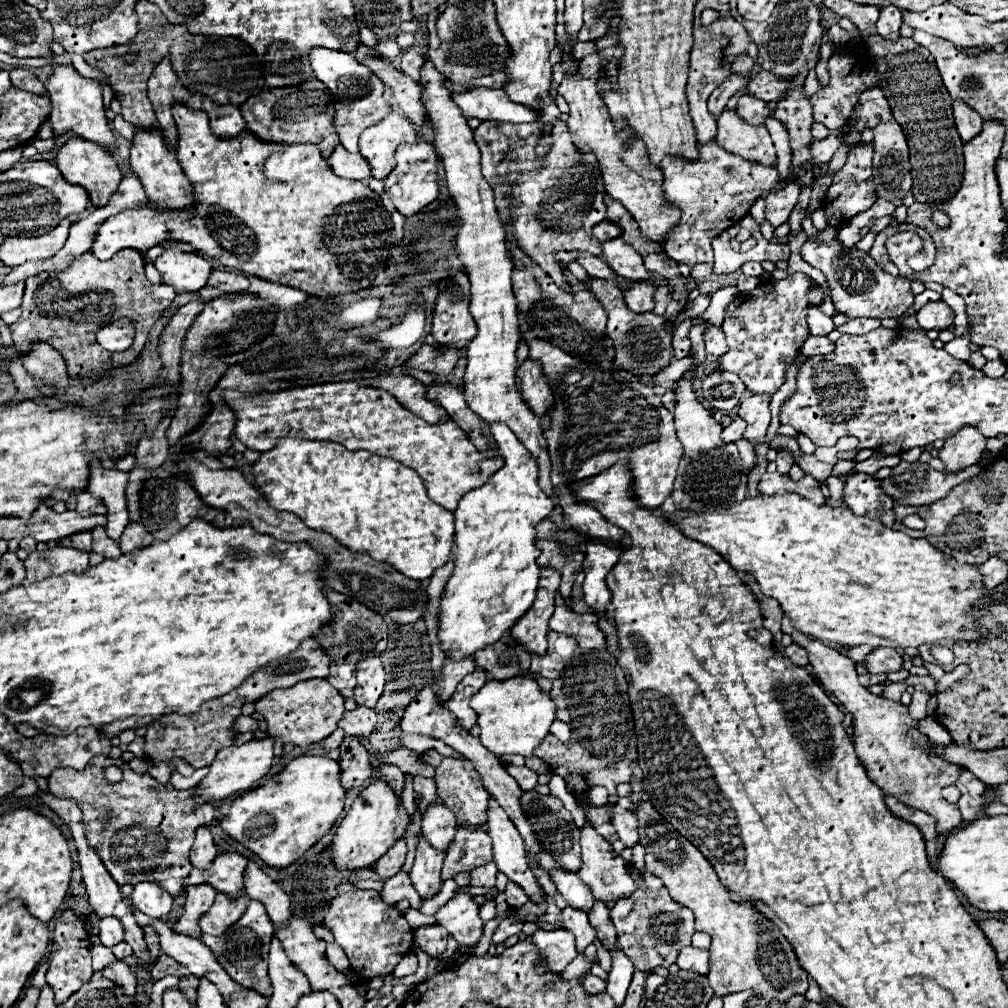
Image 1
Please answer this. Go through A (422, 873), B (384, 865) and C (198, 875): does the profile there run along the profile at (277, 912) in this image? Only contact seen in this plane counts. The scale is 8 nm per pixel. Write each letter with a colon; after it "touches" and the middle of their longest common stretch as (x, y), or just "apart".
A: apart
B: apart
C: touches (243, 875)

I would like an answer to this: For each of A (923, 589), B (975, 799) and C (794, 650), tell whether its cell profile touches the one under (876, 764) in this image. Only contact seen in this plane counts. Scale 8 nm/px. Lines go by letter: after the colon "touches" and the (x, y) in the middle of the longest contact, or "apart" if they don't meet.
A: touches (802, 631)
B: touches (960, 813)
C: touches (804, 649)

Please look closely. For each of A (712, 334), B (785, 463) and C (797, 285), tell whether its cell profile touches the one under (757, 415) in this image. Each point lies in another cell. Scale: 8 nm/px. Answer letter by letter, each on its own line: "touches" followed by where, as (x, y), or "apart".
A: apart
B: apart
C: touches (762, 393)

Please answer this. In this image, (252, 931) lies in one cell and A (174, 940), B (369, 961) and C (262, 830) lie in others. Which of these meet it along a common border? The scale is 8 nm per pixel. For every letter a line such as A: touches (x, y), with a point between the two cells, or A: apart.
A: touches (215, 957)
B: apart
C: apart

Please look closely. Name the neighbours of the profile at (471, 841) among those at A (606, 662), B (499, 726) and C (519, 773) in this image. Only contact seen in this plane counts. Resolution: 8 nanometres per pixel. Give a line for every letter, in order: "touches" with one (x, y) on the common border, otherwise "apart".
A: apart
B: apart
C: apart

